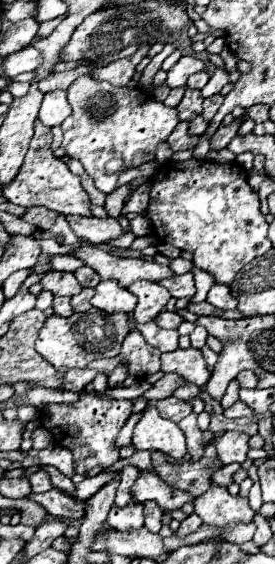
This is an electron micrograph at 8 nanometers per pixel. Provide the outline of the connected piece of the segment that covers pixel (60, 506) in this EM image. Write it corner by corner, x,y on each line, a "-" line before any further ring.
54,488
44,494
30,494
30,500
38,502
40,506
46,506
46,512
50,516
62,518
62,520
80,520
86,514
88,504
86,502
76,502
74,498
66,496
62,490

